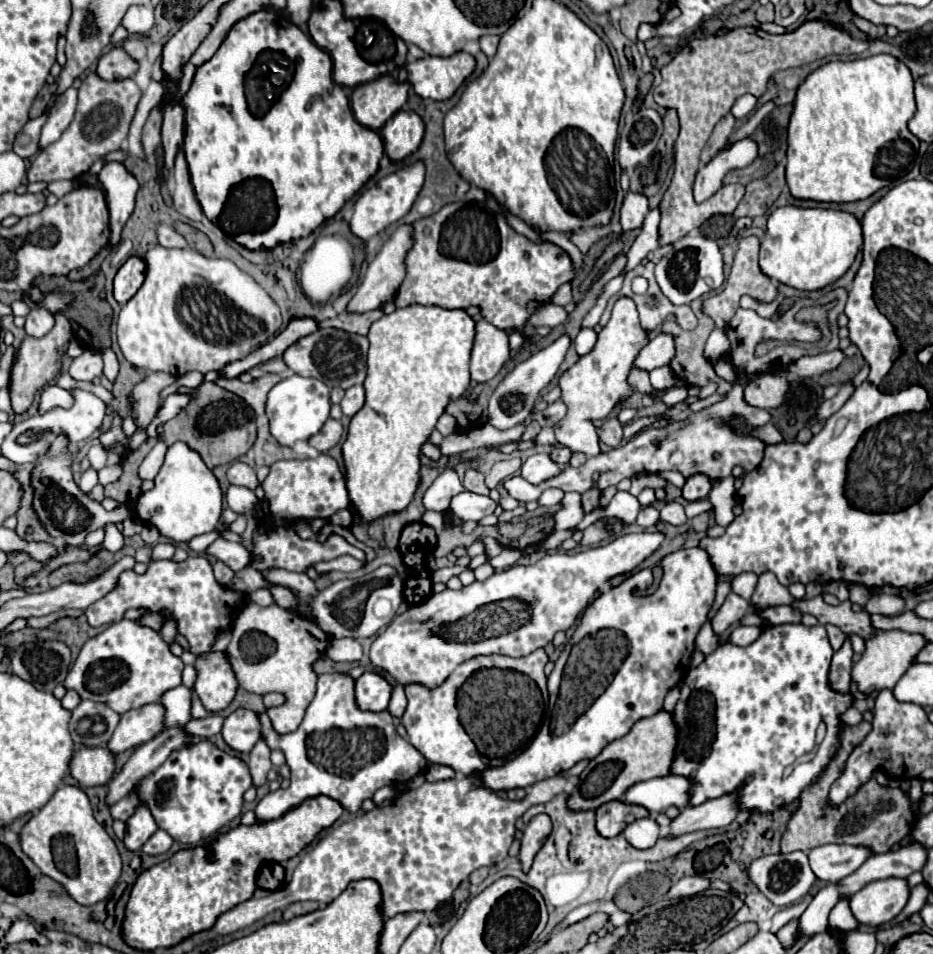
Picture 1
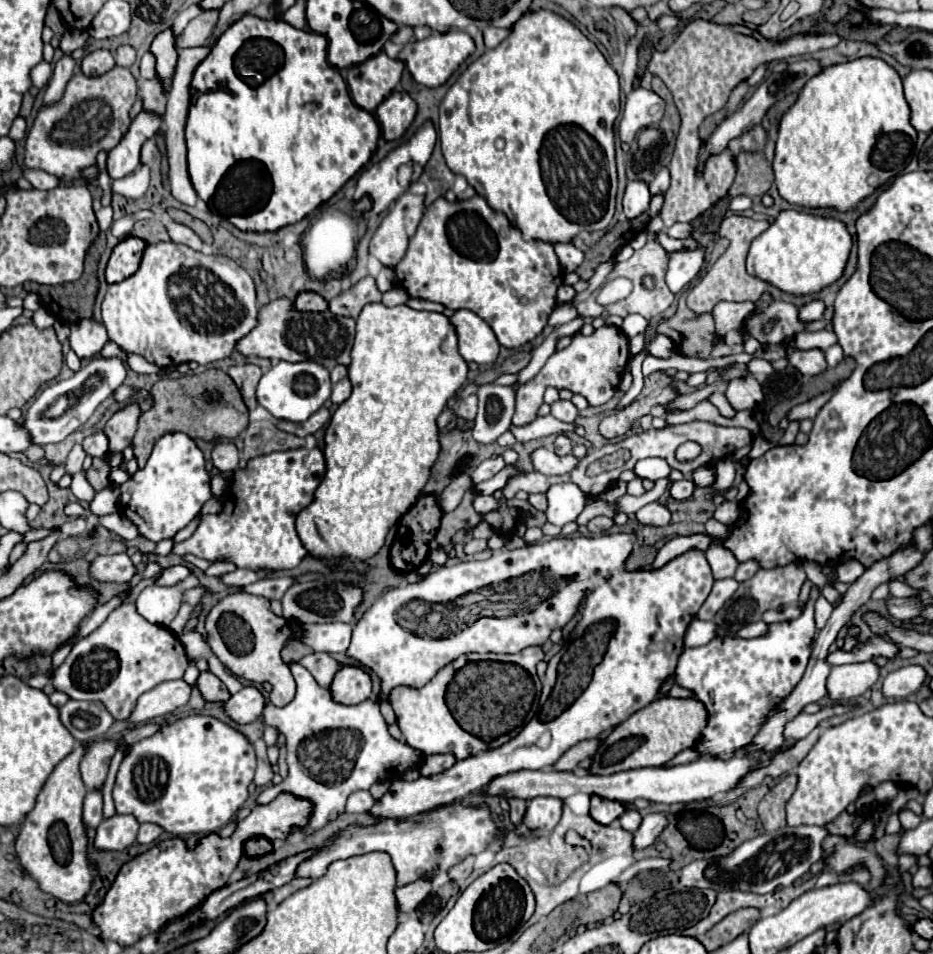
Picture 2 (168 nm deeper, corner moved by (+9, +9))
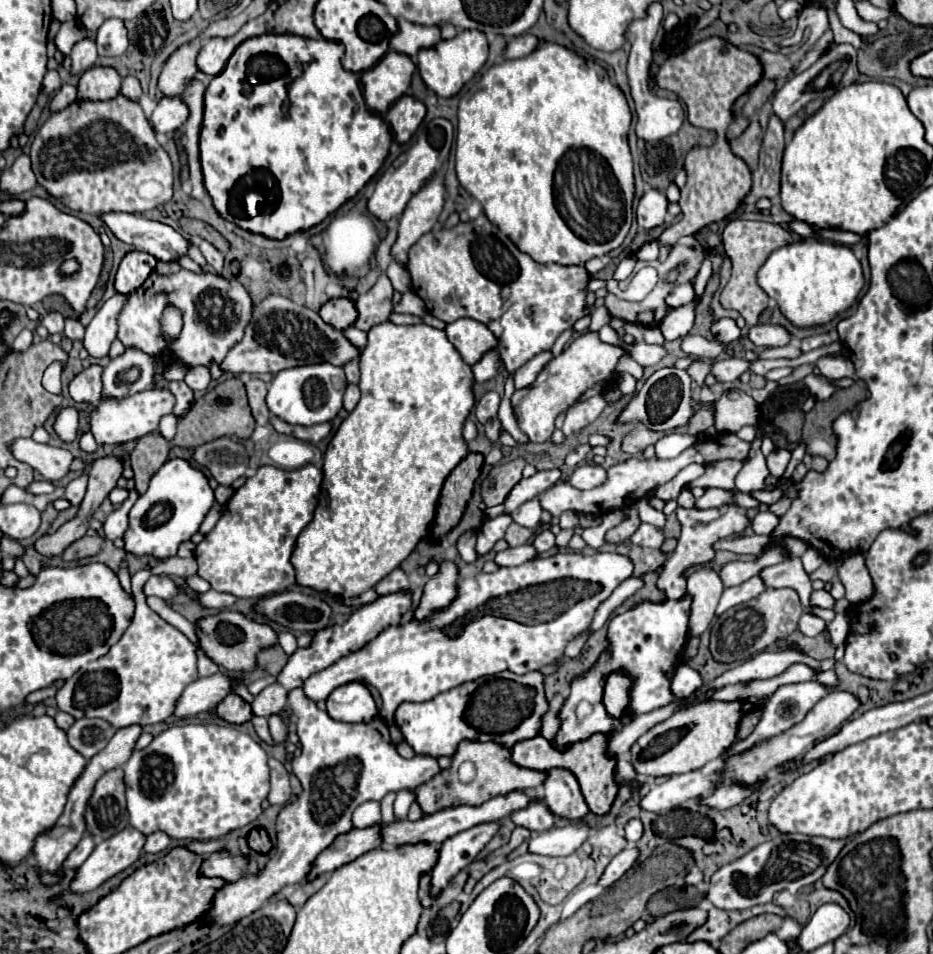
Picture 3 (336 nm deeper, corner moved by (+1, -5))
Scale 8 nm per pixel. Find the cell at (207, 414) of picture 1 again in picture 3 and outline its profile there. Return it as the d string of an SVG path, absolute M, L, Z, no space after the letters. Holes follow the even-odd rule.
M227 376L211 392L195 400L195 404L189 408L185 416L177 418L177 434L171 442L167 442L161 434L147 434L145 438L139 438L139 444L135 446L135 450L171 450L175 446L197 448L223 436L237 436L239 440L247 440L253 434L253 430L255 430L255 420L247 404L245 386L237 376Z

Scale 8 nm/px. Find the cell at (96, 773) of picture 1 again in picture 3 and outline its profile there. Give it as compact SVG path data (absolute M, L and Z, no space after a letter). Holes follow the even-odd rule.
M113 768L97 780L95 792L85 810L85 820L87 834L93 834L97 842L129 826L121 768Z

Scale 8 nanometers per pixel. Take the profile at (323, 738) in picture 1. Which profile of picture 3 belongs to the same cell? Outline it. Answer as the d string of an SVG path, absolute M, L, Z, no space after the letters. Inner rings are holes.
M301 686L289 692L289 708L295 716L301 742L301 756L291 764L295 776L301 780L303 792L295 802L285 804L277 816L275 854L267 866L259 874L245 874L237 882L225 884L215 894L213 908L205 916L205 920L215 924L235 924L267 904L283 886L303 882L315 858L339 834L353 828L351 812L359 804L381 800L387 792L399 792L403 788L415 790L441 772L437 760L431 756L413 756L411 760L399 756L391 742L388 725L381 718L361 724L337 722L325 710L317 708L313 700L307 700Z

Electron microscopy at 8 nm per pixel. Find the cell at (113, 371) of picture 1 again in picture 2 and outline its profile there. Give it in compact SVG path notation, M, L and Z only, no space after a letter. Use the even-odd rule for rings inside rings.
M109 340L109 342L103 346L103 350L101 350L101 356L105 356L105 358L117 356L123 361L126 361L127 359L125 350L123 350L123 348L119 348L119 344L117 344L117 342L113 342L113 340Z

